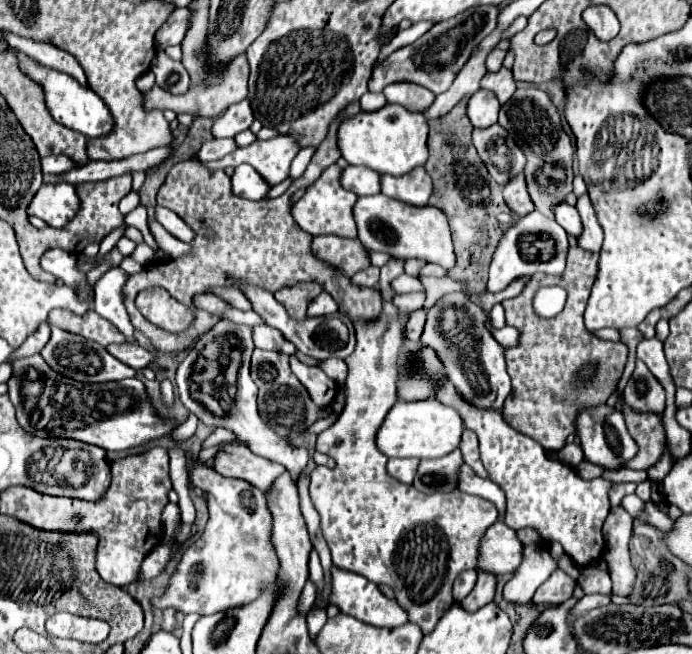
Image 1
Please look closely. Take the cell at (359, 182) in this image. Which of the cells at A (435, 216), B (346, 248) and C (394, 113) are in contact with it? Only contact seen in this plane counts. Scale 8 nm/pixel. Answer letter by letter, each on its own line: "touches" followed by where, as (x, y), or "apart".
A: touches (369, 195)
B: apart
C: touches (366, 167)

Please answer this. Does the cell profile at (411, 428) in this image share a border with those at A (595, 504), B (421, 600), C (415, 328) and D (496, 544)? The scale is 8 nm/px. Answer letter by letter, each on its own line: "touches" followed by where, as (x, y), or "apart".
A: touches (453, 407)
B: touches (378, 431)
C: apart
D: apart

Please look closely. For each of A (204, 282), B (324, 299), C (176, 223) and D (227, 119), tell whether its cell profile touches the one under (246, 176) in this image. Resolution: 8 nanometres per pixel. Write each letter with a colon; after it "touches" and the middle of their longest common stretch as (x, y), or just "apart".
A: touches (243, 196)
B: apart
C: apart
D: apart

